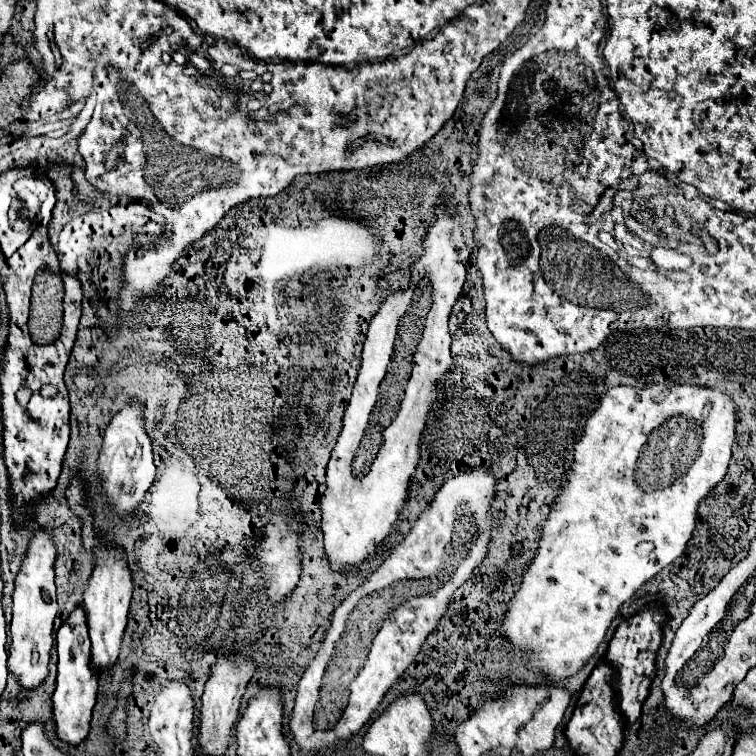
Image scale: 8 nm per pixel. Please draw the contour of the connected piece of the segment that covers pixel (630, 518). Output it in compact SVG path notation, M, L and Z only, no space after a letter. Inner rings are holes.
M652 384L646 388L614 386L606 392L606 396L602 396L600 406L586 420L584 438L576 444L576 454L574 454L572 472L568 476L568 484L564 486L560 496L556 498L556 506L550 512L550 516L546 518L538 554L536 554L532 566L524 572L520 590L512 598L510 608L508 608L502 628L500 628L500 634L508 636L514 646L518 646L520 650L524 650L528 654L530 666L534 668L532 674L506 674L506 678L510 678L510 682L514 680L514 682L528 682L528 684L544 684L544 682L560 684L564 678L570 678L572 674L576 674L590 660L590 656L596 652L596 648L604 640L604 634L606 634L610 622L616 618L618 608L644 582L648 582L664 566L668 566L670 562L674 562L678 556L684 554L686 542L690 540L694 524L696 524L698 502L712 490L712 486L716 486L724 478L724 474L728 470L728 462L732 456L732 444L736 438L734 426L736 426L736 406L732 404L732 398L728 398L724 392L714 390L714 388L702 388L702 386L690 386L690 384Z

